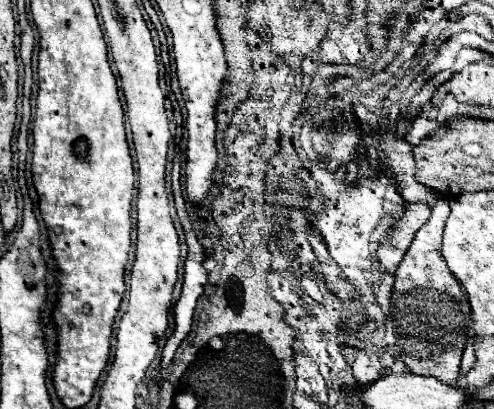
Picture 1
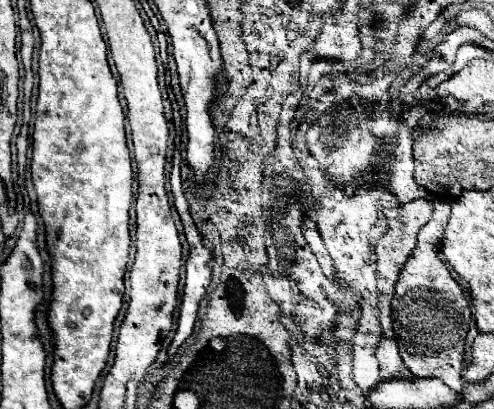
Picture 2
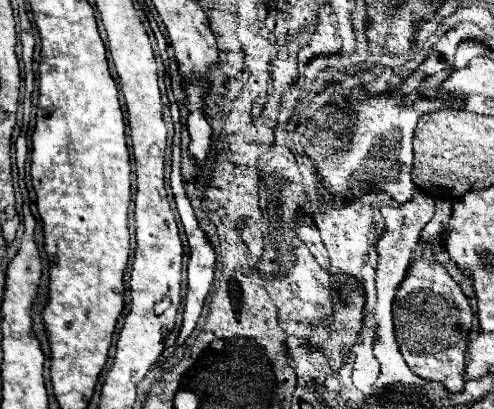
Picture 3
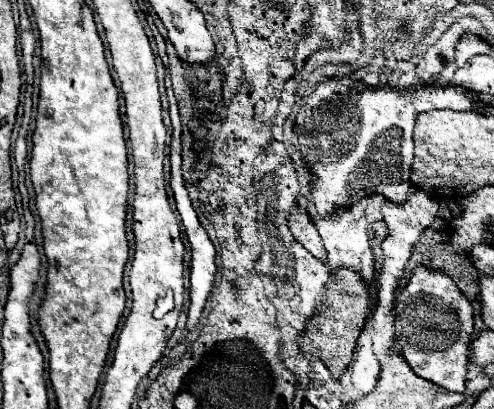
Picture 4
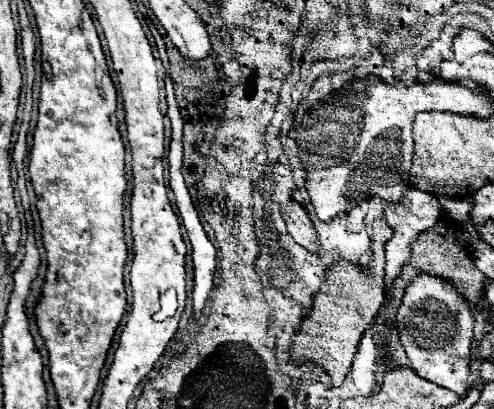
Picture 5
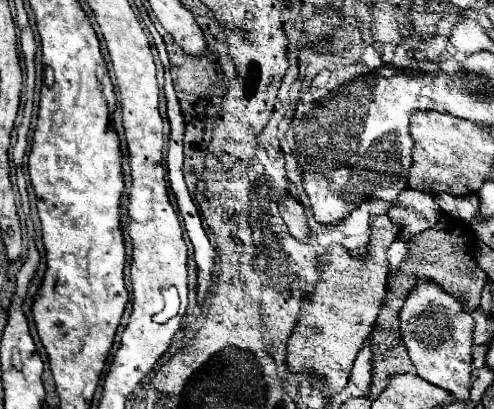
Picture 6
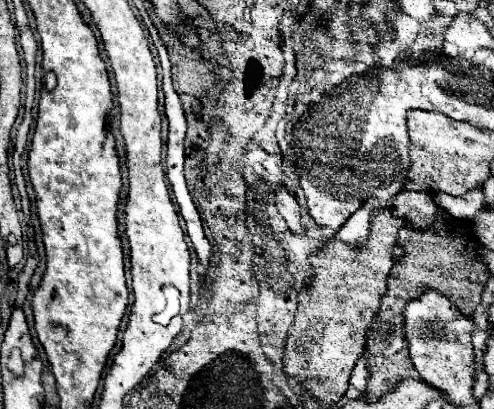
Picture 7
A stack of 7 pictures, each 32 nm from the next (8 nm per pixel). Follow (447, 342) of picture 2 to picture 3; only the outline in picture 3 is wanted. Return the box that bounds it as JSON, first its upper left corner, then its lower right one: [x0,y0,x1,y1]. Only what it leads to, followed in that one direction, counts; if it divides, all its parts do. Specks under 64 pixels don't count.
[392,200,472,392]

